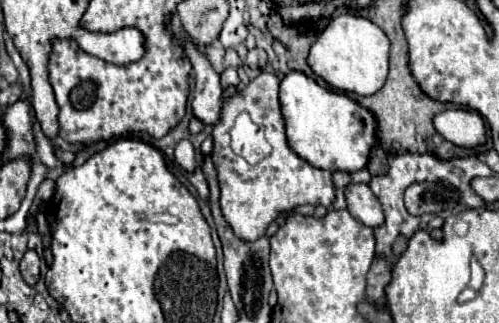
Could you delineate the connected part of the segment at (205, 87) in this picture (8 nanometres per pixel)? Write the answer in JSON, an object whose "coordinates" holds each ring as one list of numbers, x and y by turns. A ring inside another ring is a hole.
{"coordinates":[[181,38,183,48,193,64,195,72,195,94,193,94,193,116,203,124,217,124,221,118,221,84,219,74,213,70,207,56,189,40]]}

